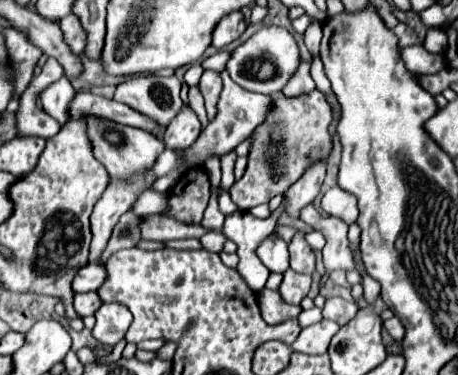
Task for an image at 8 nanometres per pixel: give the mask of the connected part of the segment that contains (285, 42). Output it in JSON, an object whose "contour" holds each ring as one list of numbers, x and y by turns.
{"contour":[[263,27,251,39,241,43,227,61,229,77,247,91,273,95,283,89,287,79,295,73,299,65,299,49,293,35,283,27]]}

